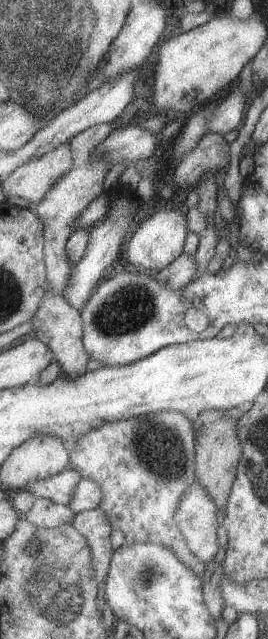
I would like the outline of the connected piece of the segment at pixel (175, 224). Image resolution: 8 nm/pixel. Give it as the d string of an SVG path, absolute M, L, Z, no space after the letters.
M178 203L162 204L162 207L148 218L135 228L134 233L125 244L123 256L127 257L131 264L147 269L154 274L163 271L165 267L175 263L184 254L190 232L185 209Z

